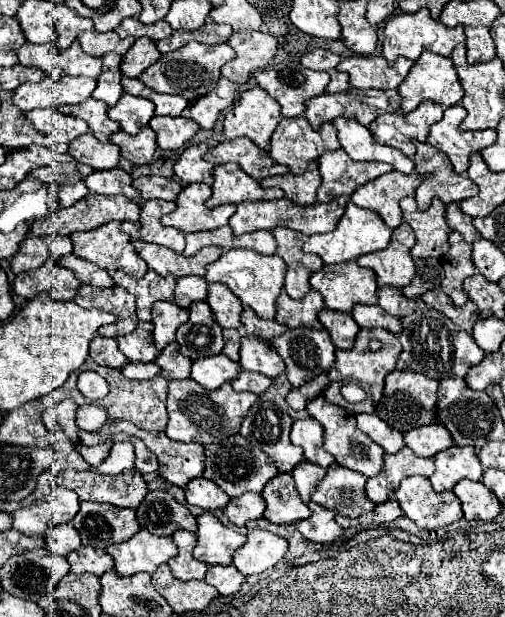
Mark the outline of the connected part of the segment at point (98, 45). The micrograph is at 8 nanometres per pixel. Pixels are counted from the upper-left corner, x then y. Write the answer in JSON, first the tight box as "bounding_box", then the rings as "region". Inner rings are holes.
{"bounding_box":[77,31,135,57],"region":[[[83,31],[83,33],[77,35],[77,39],[79,39],[83,51],[89,53],[89,55],[93,55],[93,57],[103,57],[109,51],[123,55],[135,43],[135,37],[121,39],[115,31],[107,31],[107,33]]]}

